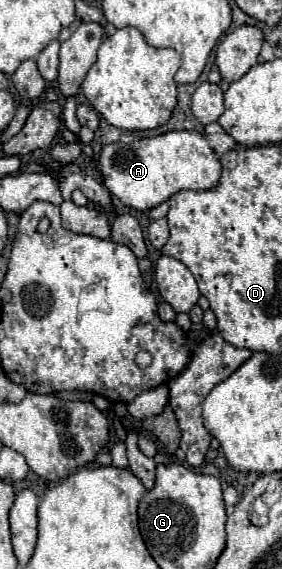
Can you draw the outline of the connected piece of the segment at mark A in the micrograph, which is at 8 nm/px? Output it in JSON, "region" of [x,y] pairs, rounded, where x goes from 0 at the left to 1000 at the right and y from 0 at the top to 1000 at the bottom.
{"region":[[[599,230],[472,251],[372,255],[351,269],[344,293],[387,339],[436,360],[486,371],[528,371],[649,332],[713,336],[762,329],[784,311],[784,286],[770,272],[741,258],[734,244],[699,230]]]}

